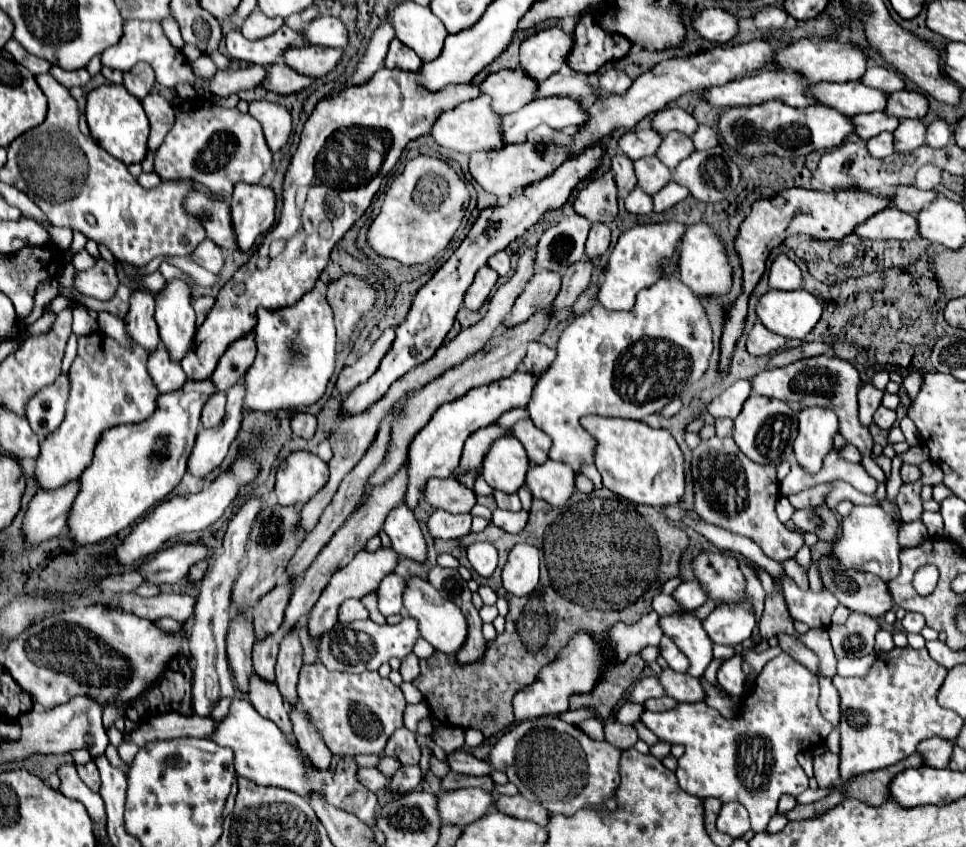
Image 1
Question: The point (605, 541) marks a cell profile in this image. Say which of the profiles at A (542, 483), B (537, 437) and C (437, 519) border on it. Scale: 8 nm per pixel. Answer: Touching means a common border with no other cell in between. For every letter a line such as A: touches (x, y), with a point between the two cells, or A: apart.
A: touches (554, 505)
B: apart
C: touches (452, 538)

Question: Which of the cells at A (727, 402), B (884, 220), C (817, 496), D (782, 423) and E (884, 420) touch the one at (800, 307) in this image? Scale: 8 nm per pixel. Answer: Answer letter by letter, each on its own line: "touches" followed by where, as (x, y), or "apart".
A: apart
B: apart
C: apart
D: apart
E: apart

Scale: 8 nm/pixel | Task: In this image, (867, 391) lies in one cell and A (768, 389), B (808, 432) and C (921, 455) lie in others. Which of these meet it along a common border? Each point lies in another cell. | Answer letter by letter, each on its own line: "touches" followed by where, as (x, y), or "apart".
A: touches (858, 414)
B: apart
C: apart

